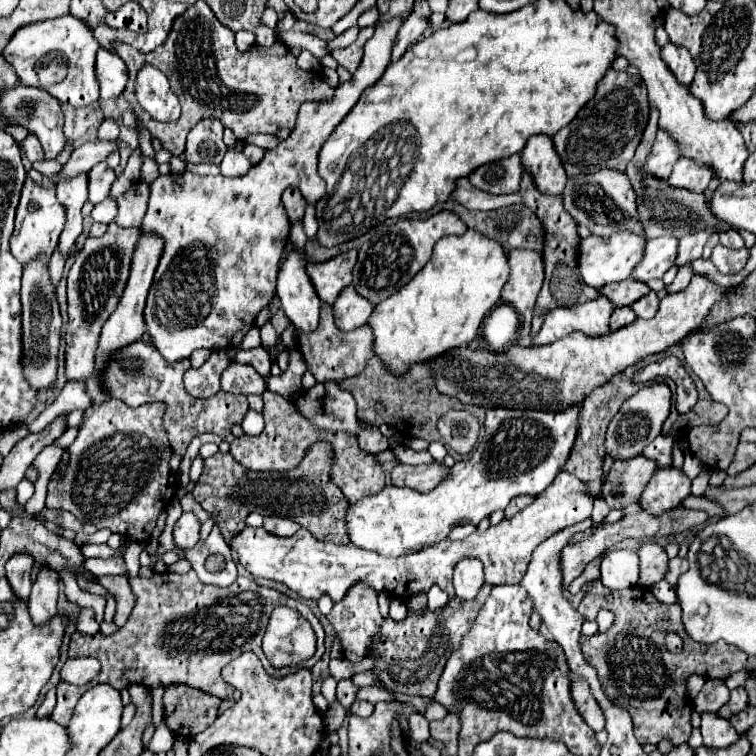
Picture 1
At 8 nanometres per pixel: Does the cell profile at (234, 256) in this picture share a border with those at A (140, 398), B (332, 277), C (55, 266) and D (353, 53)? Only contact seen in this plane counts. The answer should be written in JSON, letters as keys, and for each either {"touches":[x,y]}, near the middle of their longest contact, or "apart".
{"A":{"touches":[164,356]},"B":"apart","C":"apart","D":{"touches":[360,61]}}

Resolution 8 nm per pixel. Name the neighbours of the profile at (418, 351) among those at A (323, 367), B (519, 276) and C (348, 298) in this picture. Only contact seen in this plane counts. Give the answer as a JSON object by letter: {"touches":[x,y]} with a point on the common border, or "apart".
{"A":{"touches":[371,339]},"B":{"touches":[508,275]},"C":{"touches":[370,314]}}

